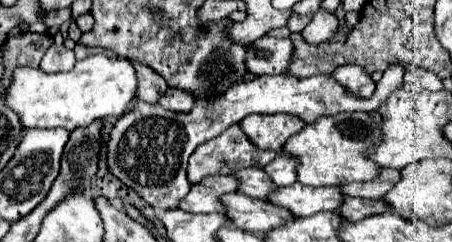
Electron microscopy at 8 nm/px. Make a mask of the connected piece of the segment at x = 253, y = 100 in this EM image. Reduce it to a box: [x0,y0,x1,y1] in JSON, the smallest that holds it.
[106,63,402,209]

